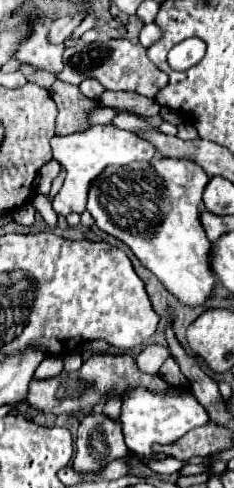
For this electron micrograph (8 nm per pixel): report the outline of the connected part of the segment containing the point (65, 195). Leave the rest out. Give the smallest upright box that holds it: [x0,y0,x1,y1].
[51,125,155,215]

